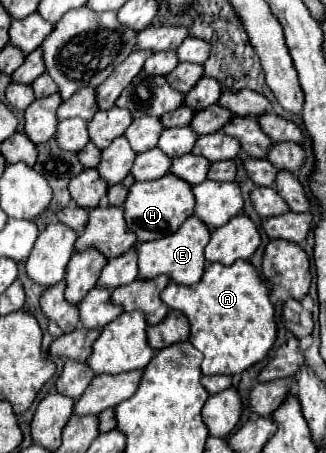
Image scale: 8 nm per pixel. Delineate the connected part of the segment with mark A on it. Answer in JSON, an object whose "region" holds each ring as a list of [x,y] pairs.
{"region":[[[249,261],[233,265],[209,263],[195,287],[169,283],[161,293],[163,303],[183,311],[191,323],[189,341],[205,355],[203,375],[235,375],[265,359],[277,339],[275,307],[269,301],[269,287]]]}

